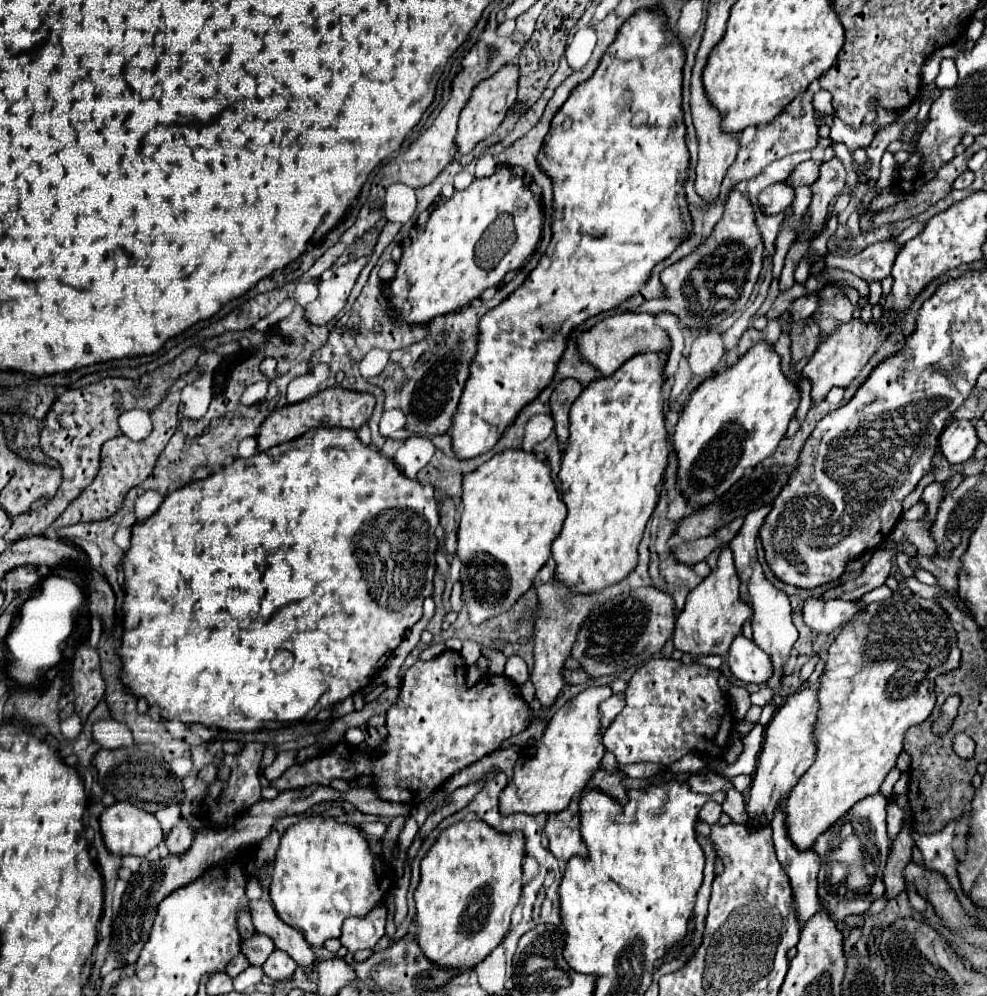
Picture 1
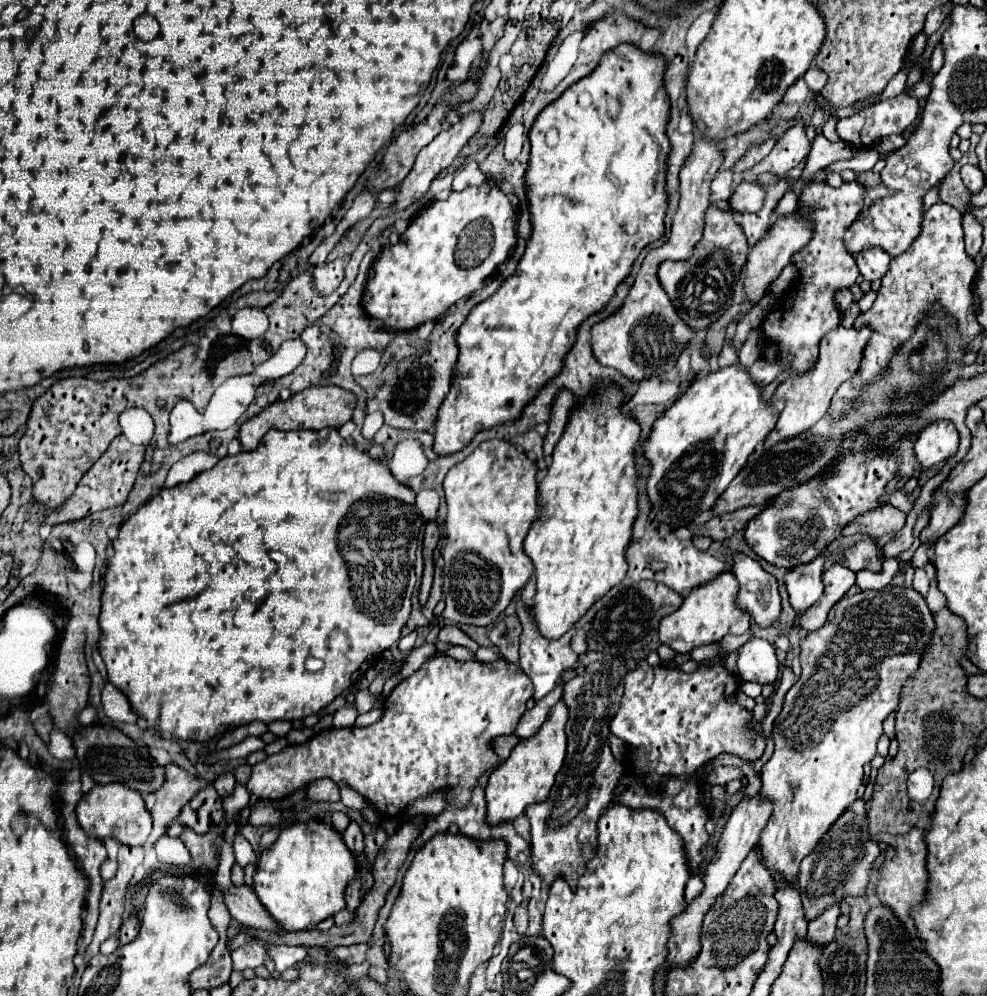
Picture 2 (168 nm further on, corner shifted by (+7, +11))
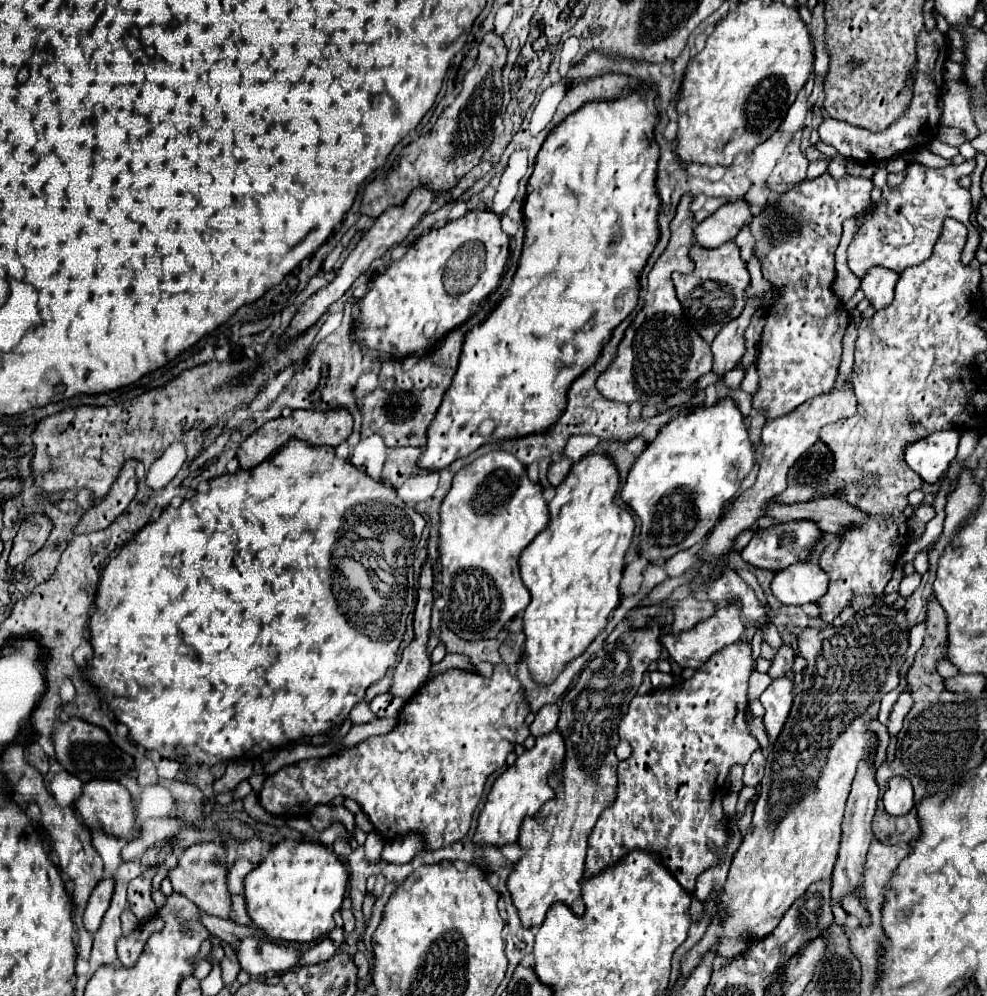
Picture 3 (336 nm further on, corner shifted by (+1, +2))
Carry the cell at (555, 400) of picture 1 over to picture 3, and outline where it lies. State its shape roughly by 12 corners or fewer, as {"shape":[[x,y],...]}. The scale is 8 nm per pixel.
{"shape":[[563,455],[549,465],[547,473],[553,487],[565,479],[571,459]]}

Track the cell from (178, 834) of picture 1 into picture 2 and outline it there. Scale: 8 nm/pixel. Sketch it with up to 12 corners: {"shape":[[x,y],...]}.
{"shape":[[167,834],[155,842],[161,862],[189,866],[189,852]]}

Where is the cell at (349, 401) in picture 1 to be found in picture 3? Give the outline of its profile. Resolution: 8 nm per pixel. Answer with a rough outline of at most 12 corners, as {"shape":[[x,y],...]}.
{"shape":[[345,407],[295,409],[267,421],[239,447],[241,469],[289,439],[337,447],[353,431]]}

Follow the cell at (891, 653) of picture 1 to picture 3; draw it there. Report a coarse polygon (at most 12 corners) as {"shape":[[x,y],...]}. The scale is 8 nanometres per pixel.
{"shape":[[903,609],[797,629],[803,689],[681,975],[831,877],[845,801],[901,683]]}

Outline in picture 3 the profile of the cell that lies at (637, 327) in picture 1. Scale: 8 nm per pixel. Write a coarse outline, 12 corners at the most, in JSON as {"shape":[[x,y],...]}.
{"shape":[[683,195],[645,305],[597,379],[611,401],[659,401],[713,369],[671,273],[691,273]]}

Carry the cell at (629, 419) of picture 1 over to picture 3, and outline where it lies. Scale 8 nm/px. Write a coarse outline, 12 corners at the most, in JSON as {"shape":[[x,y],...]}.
{"shape":[[575,461],[519,557],[525,659],[555,681],[619,605],[635,519]]}

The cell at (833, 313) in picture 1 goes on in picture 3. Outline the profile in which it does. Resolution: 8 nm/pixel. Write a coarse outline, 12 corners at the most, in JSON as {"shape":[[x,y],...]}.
{"shape":[[871,179],[793,185],[749,223],[779,289],[753,407],[835,383],[849,315],[833,293],[843,221]]}

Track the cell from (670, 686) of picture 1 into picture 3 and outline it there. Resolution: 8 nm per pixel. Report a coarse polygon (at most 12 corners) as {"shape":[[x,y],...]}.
{"shape":[[745,641],[633,697],[585,877],[661,853],[687,893],[759,743]]}

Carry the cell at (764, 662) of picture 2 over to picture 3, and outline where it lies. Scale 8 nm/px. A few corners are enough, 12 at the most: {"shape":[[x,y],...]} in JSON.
{"shape":[[775,677],[759,697],[771,741],[793,703],[789,677]]}

